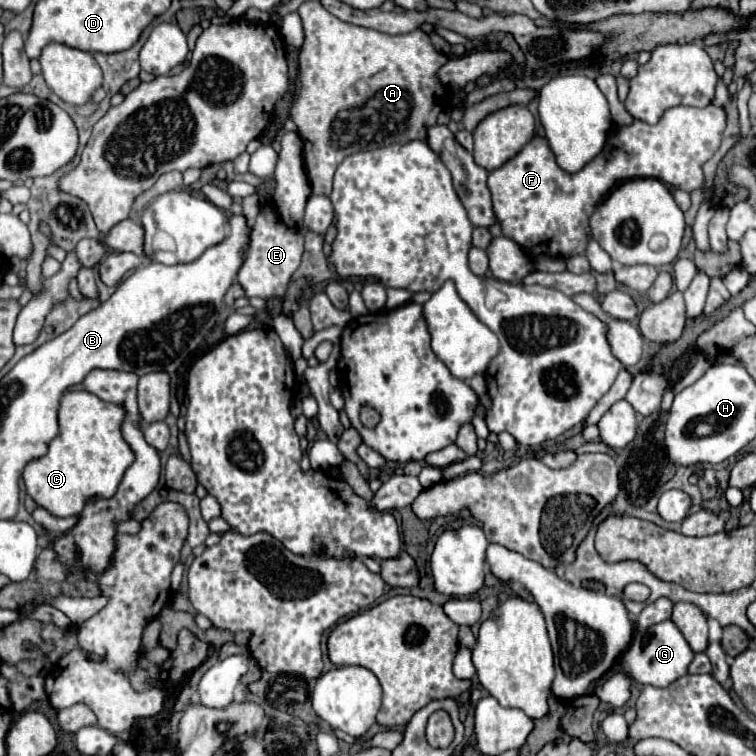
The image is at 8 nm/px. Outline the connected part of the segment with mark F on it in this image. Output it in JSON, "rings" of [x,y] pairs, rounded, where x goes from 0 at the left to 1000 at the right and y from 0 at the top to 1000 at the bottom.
{"rings":[[[888,142],[866,165],[840,160],[832,168],[813,168],[800,197],[758,231],[739,224],[724,187],[708,181],[665,221],[647,229],[644,245],[652,258],[655,284],[665,308],[684,319],[702,340],[753,340],[771,335],[782,311],[776,303],[779,287],[811,245],[837,234],[866,234],[914,255],[927,247],[927,218],[951,197],[956,171],[959,147],[954,142]]]}

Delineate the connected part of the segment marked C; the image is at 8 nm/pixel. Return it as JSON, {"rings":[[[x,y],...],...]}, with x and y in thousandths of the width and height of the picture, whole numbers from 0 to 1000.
{"rings":[[[89,517],[78,538],[78,575],[57,604],[41,607],[30,620],[30,636],[44,663],[73,684],[104,681],[115,660],[147,657],[160,639],[179,599],[160,575],[163,536],[139,533],[118,517]]]}

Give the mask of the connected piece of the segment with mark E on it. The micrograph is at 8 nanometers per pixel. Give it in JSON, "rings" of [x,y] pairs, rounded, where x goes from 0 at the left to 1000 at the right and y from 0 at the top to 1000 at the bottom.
{"rings":[[[351,269],[348,276],[343,279],[324,348],[313,364],[313,374],[324,382],[327,393],[348,393],[348,396],[377,393],[380,372],[385,372],[385,364],[398,351],[401,321],[403,321],[398,308],[393,308],[390,303],[382,303],[377,295],[372,295],[372,290],[361,279],[364,276],[358,269]]]}

